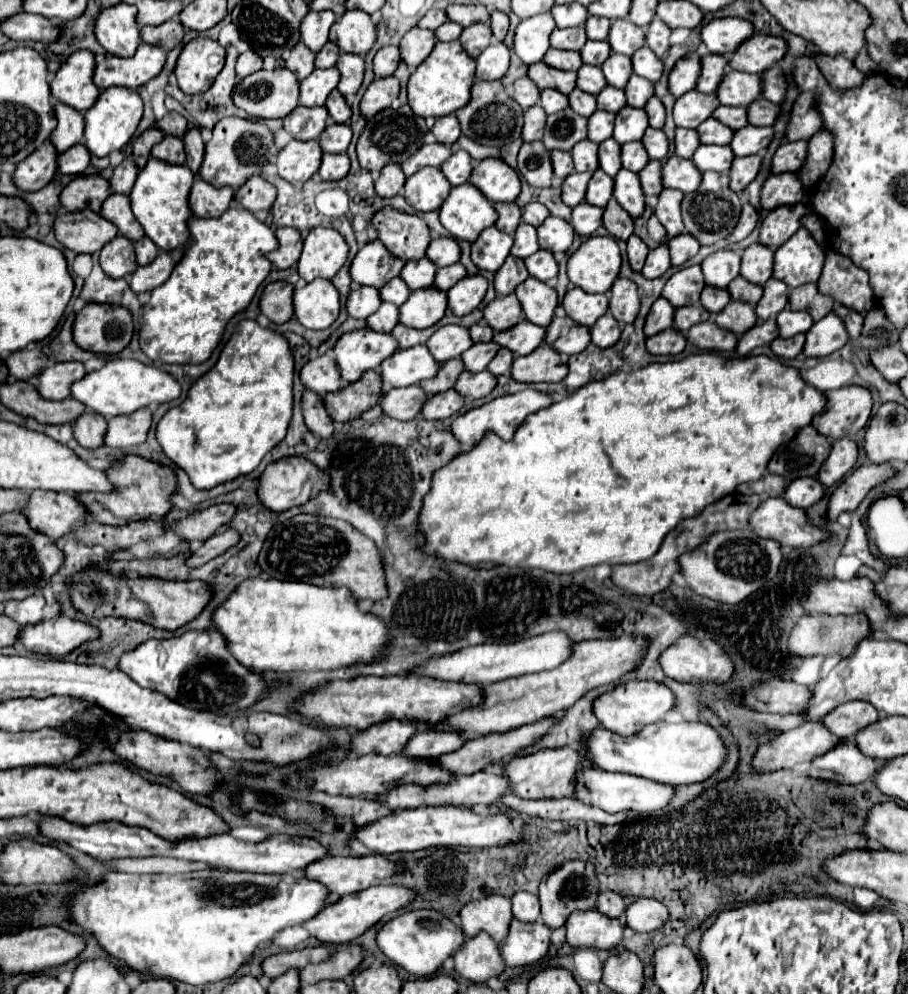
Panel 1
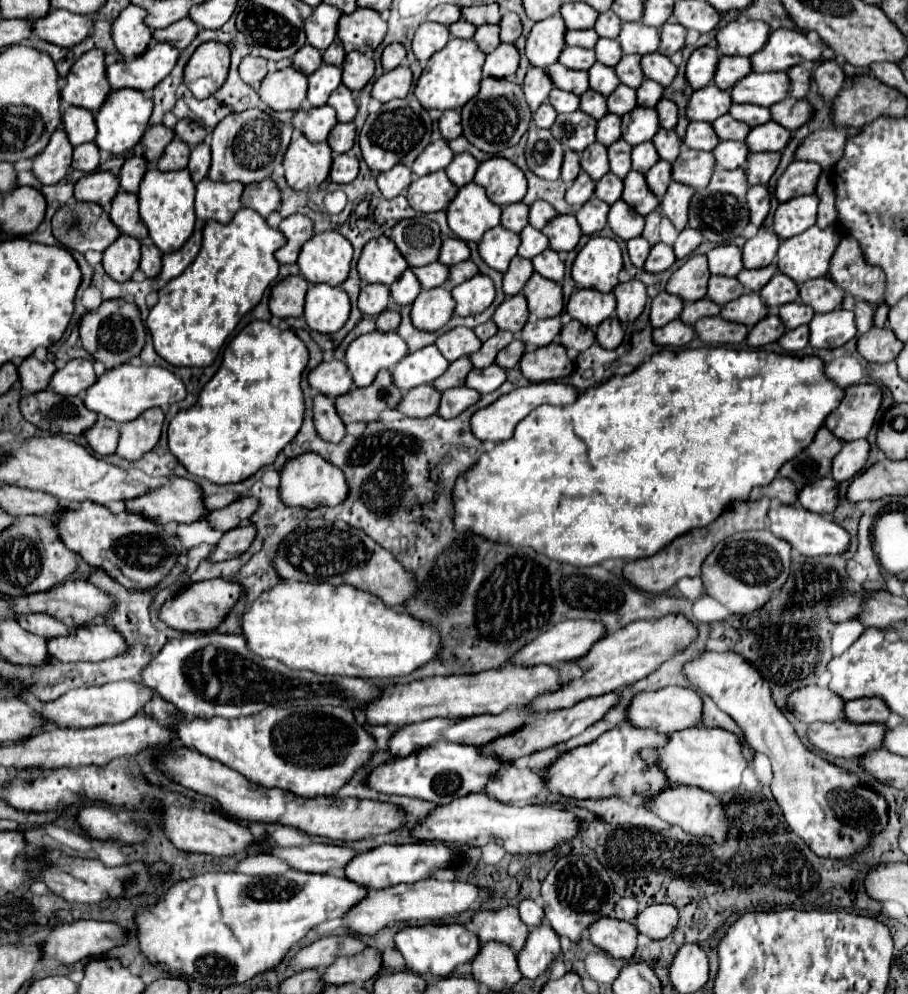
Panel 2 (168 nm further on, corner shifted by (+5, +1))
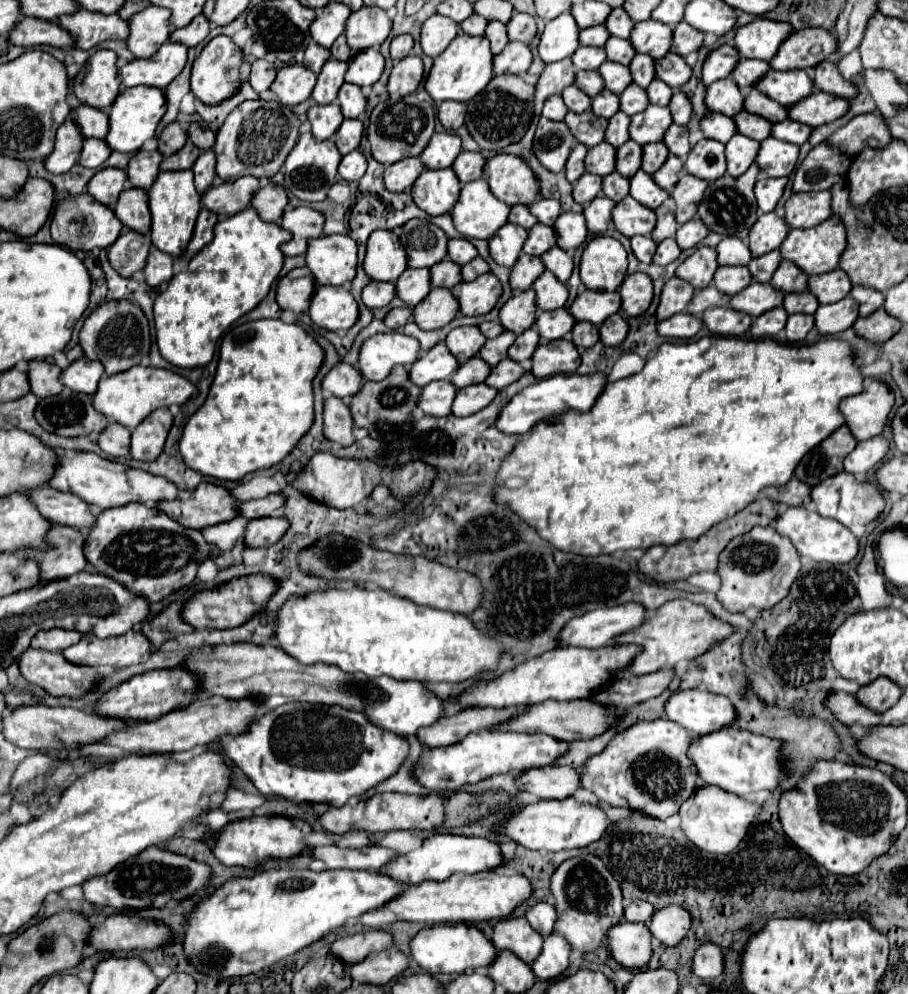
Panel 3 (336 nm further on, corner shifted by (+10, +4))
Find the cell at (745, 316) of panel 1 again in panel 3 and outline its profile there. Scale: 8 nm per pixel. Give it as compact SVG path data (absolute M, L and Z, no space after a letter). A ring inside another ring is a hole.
M754 280L748 288L744 288L742 292L732 296L730 306L734 310L750 314L752 318L758 318L766 310L782 306L782 300L784 300L784 292L782 290L774 288L772 284L762 284L762 282Z

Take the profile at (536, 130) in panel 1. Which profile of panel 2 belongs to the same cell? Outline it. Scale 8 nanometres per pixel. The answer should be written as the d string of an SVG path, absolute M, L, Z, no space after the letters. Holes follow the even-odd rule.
M543 103L535 113L533 113L533 123L539 129L549 129L549 125L553 125L557 113L553 111L553 107L549 107L547 103Z

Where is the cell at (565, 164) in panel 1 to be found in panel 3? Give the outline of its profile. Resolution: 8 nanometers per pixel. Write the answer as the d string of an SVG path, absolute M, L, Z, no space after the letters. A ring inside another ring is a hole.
M576 144L568 162L566 162L566 176L570 182L576 182L580 178L580 174L584 174L584 158L586 158L588 148L584 144Z

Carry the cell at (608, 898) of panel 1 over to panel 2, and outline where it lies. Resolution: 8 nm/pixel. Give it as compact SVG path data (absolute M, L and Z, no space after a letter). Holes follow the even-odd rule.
M621 897L621 899L615 903L615 915L617 915L617 919L633 921L635 915L637 915L637 911L639 911L639 907L637 907L637 901L635 901L635 899Z

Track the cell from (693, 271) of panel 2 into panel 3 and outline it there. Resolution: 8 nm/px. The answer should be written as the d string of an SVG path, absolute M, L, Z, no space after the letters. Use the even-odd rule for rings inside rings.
M702 246L678 266L676 276L688 280L696 290L700 290L712 282L718 266L718 252L714 248Z

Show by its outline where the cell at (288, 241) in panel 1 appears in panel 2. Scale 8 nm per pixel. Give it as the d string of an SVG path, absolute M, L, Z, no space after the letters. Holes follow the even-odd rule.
M293 215L281 221L279 231L287 237L287 245L275 251L275 259L279 263L295 263L301 245L313 235L313 223L305 215Z

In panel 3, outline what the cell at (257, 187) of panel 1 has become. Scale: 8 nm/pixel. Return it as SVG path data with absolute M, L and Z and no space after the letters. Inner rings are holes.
M272 182L260 188L252 198L252 206L258 210L260 218L266 222L280 222L286 204L288 204L286 190Z

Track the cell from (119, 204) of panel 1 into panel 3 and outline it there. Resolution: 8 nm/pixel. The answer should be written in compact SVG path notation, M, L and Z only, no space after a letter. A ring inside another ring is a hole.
M126 188L120 194L120 200L114 208L116 216L124 222L124 226L148 234L150 232L150 214L148 214L148 194L142 188Z

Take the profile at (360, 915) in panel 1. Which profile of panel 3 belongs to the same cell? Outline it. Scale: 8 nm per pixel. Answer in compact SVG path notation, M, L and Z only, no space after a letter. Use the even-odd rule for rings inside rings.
M476 872L476 874L456 874L444 882L422 882L420 886L408 886L404 898L390 902L390 910L398 914L400 920L424 922L424 924L456 924L456 922L482 922L482 920L502 920L508 918L514 908L524 904L532 896L532 884L522 874L496 874L496 872Z

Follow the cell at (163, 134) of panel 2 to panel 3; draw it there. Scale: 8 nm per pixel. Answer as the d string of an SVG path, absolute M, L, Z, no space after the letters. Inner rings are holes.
M178 122L168 124L168 126L162 130L160 138L158 138L158 150L160 150L164 156L176 154L176 152L186 144L186 140L188 140L188 132L186 132Z

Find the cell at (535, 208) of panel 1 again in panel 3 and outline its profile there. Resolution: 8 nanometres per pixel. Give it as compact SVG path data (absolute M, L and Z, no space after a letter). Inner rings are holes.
M542 198L542 200L538 200L536 204L532 204L530 206L530 210L532 210L532 214L542 222L542 224L554 224L556 222L556 218L562 214L562 206L560 206L560 202L558 200L554 200L554 198Z

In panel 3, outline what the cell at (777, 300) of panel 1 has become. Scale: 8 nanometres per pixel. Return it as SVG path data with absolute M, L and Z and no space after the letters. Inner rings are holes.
M782 260L772 278L772 286L784 292L804 292L808 288L808 274L804 274L794 262Z

